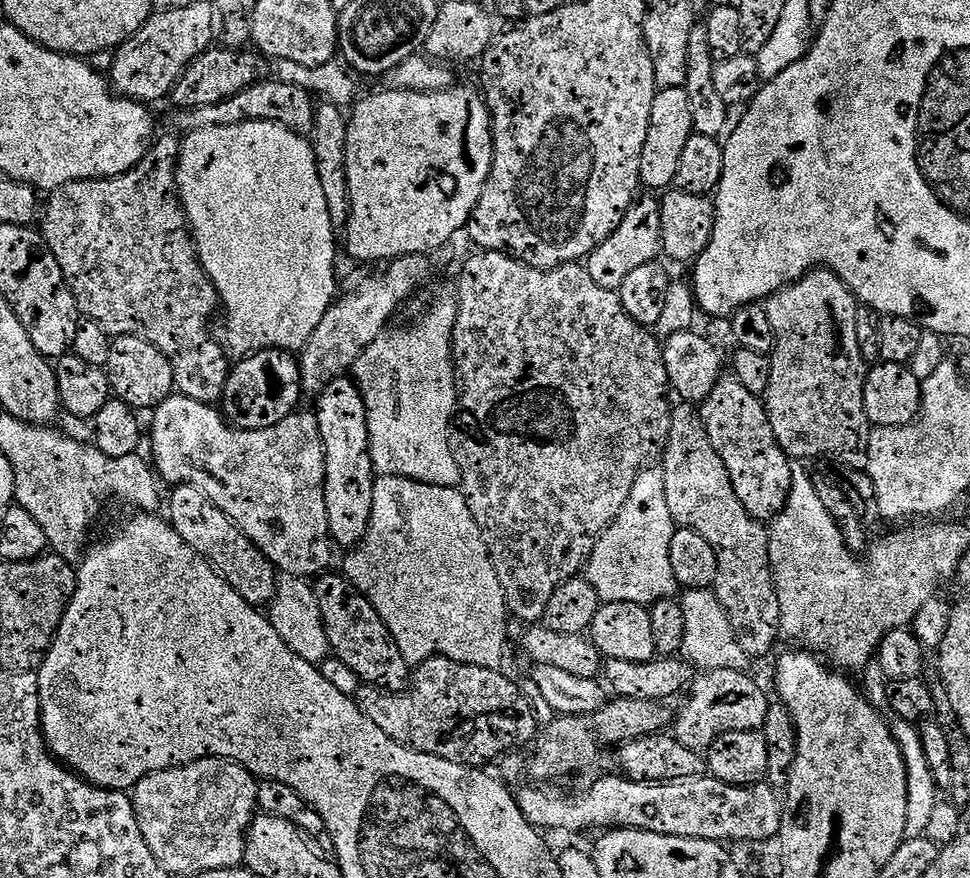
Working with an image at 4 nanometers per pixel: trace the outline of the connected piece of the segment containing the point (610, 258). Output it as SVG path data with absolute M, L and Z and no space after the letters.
M644 194L633 203L632 209L622 218L622 222L586 258L588 273L600 286L618 290L626 274L638 270L638 266L653 263L662 252L662 218L660 200L655 195Z

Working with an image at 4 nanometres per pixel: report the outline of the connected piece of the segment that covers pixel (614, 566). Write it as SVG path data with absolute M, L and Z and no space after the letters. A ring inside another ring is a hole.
M638 482L631 491L627 506L616 516L611 528L600 535L586 565L586 579L595 586L599 599L609 603L630 601L632 604L650 606L657 600L669 599L678 586L673 578L673 564L670 562L670 546L673 544L676 523L666 503L665 486L662 482L644 483ZM644 507L648 507L648 516L638 511ZM638 522L639 530L647 533L646 541L640 550L626 550L630 544L626 540L620 540L620 537Z

